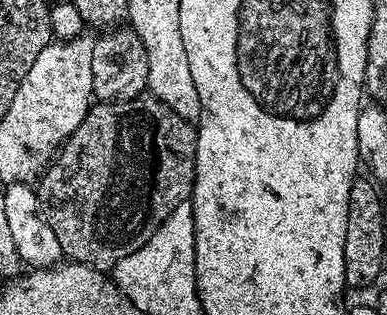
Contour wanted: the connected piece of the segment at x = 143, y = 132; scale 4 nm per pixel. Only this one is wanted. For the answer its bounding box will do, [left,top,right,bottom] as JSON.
[35,95,196,271]

